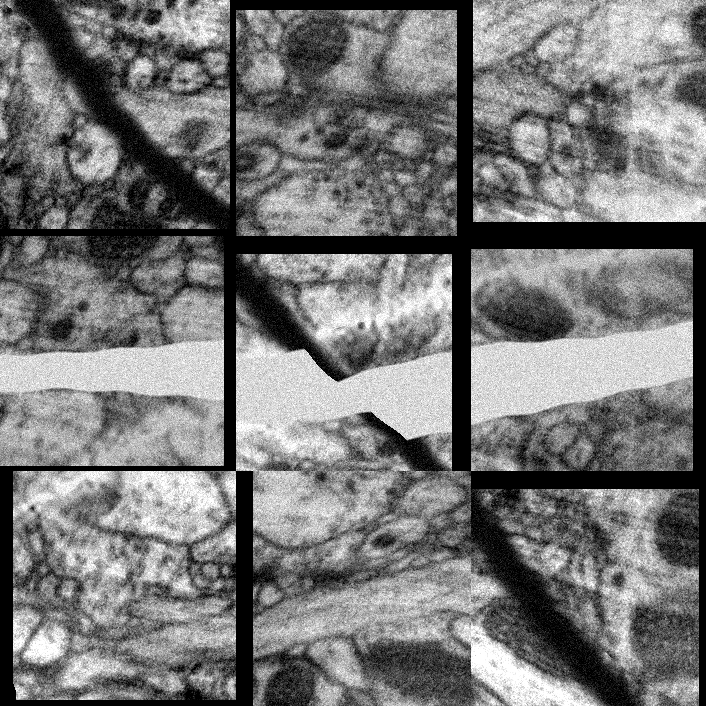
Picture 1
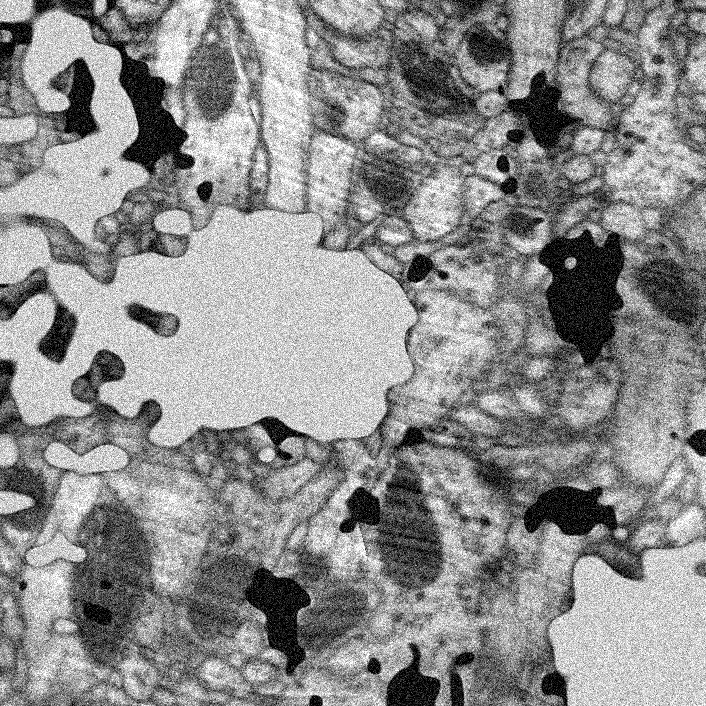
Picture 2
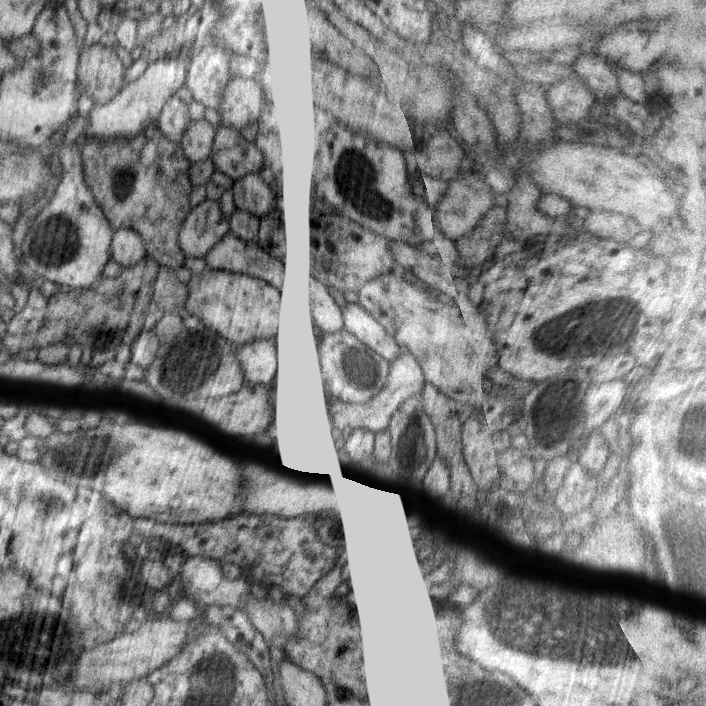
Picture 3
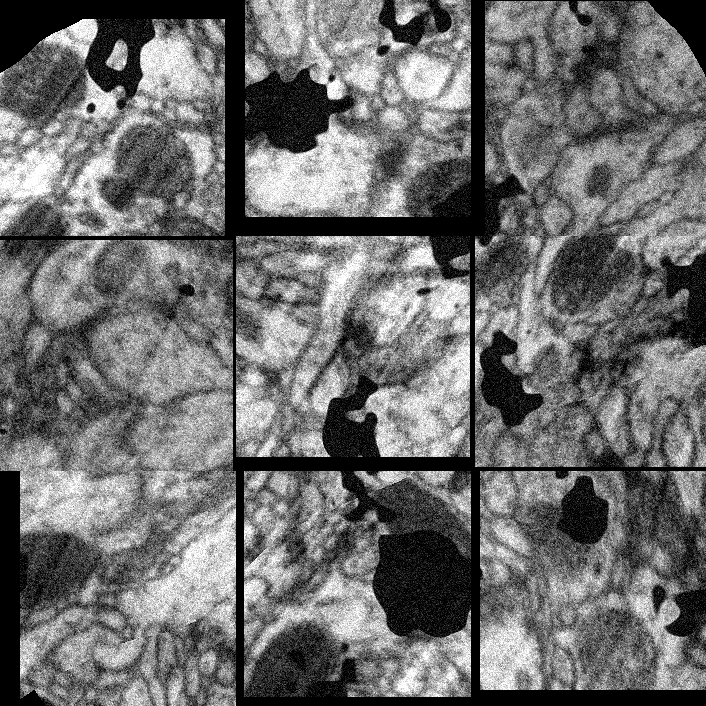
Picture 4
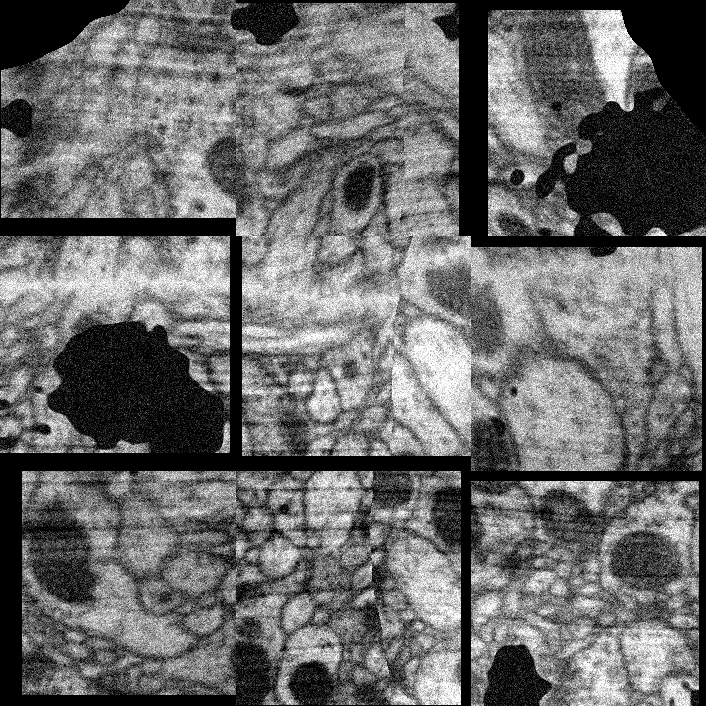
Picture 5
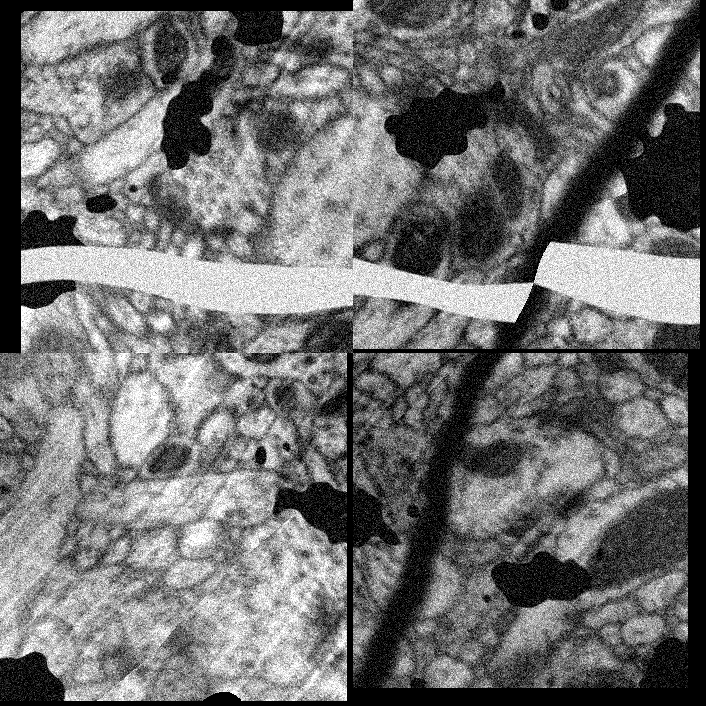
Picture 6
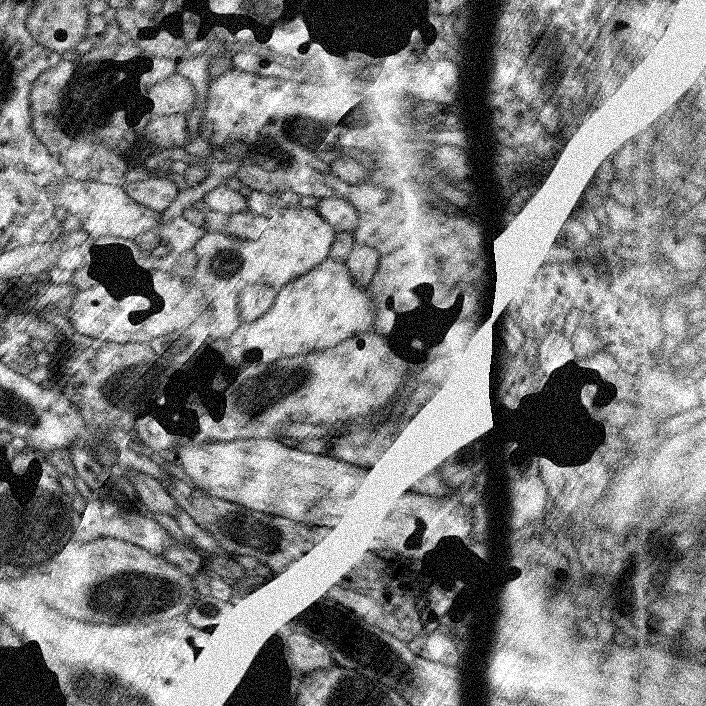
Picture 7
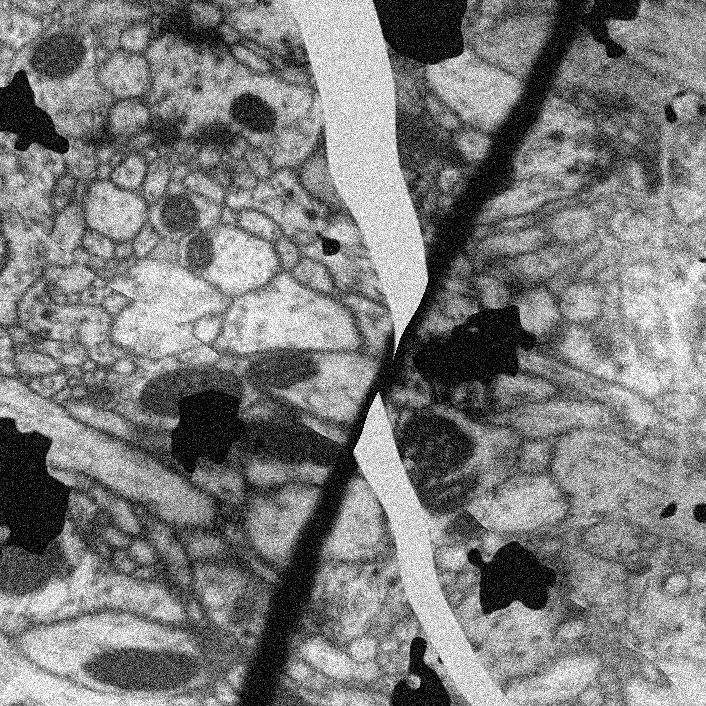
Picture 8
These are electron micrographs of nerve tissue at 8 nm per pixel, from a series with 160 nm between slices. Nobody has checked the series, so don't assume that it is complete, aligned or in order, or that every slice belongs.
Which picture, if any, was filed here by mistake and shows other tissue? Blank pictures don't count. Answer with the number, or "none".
4

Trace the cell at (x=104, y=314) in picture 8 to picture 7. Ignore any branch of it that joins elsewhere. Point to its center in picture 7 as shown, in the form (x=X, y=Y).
(x=36, y=296)

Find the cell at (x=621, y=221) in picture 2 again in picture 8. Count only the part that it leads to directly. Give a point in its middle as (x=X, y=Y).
(x=126, y=75)

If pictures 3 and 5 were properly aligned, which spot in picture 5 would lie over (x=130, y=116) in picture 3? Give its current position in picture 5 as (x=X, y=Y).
(x=222, y=654)

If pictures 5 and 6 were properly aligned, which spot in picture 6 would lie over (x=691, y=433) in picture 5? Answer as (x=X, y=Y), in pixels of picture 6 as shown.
(x=281, y=50)

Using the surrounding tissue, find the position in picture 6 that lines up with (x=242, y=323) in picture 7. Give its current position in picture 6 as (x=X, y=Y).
(x=462, y=331)

